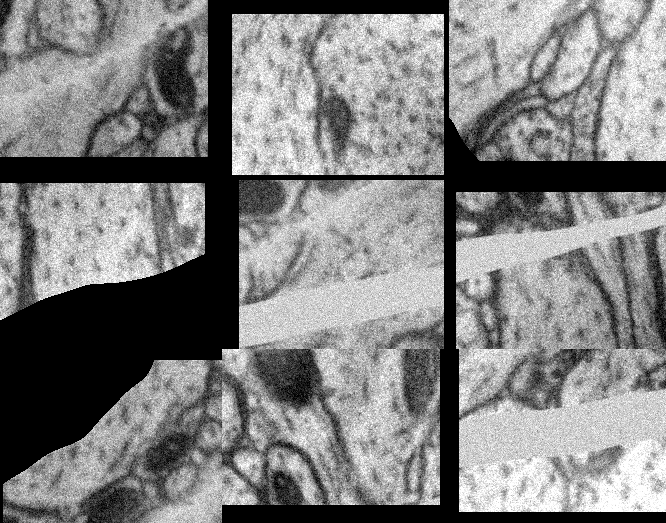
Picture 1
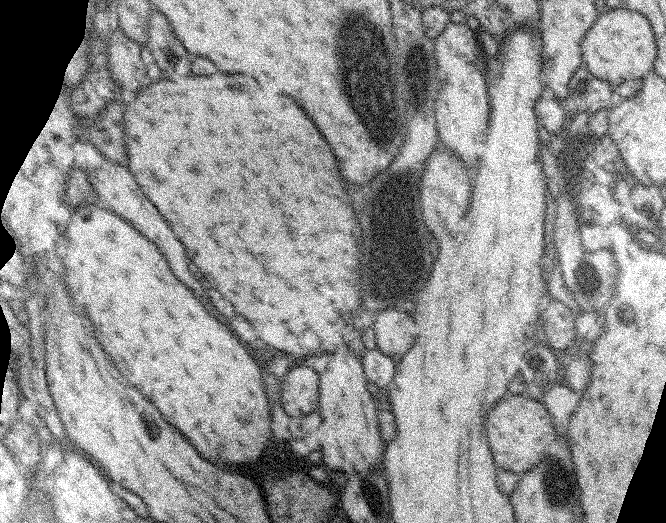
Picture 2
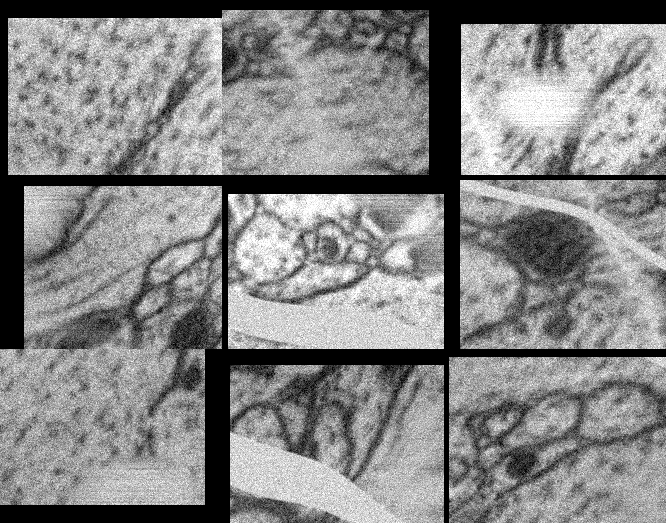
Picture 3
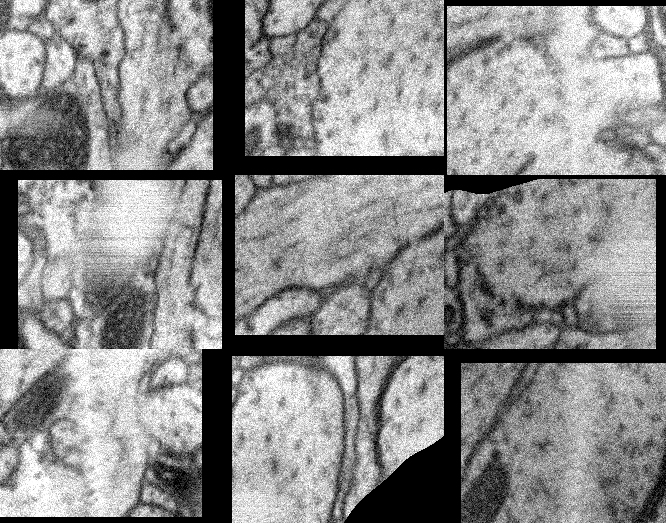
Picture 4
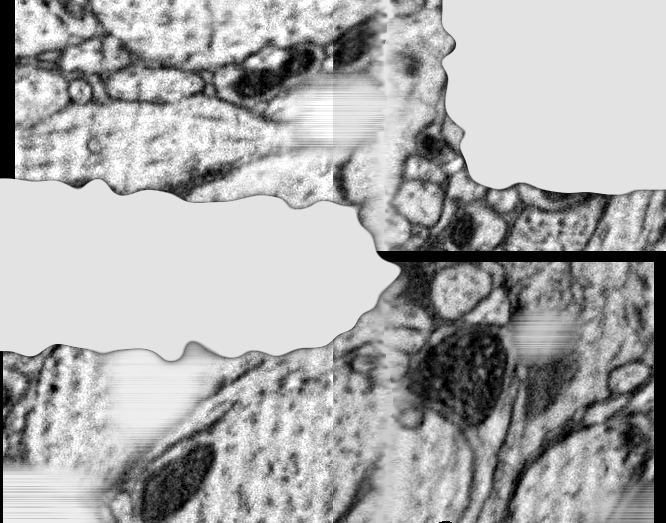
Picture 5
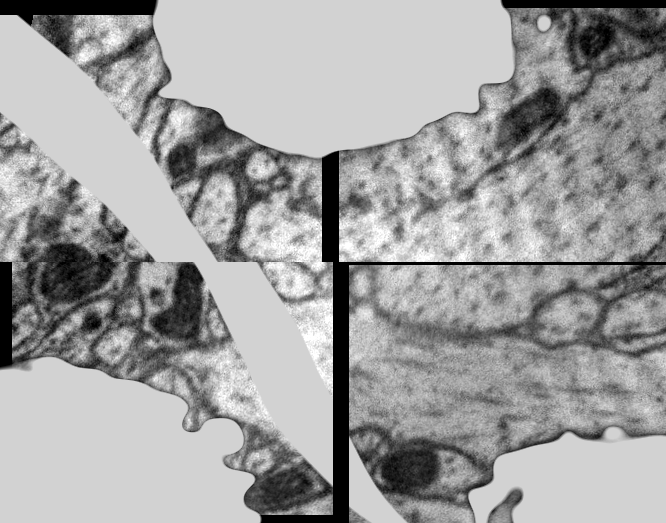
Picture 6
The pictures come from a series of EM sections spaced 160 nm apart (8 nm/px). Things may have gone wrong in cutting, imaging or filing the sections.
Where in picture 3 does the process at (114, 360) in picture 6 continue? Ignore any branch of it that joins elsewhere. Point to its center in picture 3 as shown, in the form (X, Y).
(183, 257)

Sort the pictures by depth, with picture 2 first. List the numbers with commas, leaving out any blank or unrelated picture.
2, 3, 1, 6, 4, 5

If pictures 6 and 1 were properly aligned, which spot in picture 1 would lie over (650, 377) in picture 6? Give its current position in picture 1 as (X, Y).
(511, 36)

